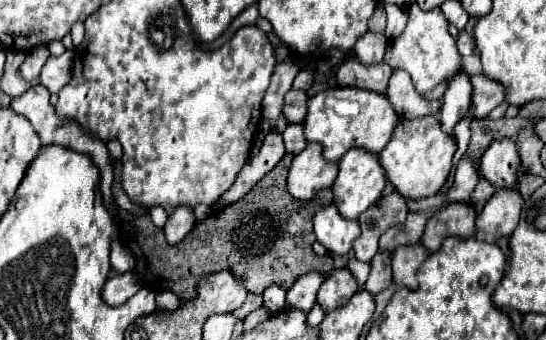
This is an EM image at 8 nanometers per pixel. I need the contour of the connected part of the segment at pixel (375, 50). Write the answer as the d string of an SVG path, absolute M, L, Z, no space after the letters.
M365 32L357 44L355 44L355 56L359 58L359 62L363 64L373 64L373 62L381 62L383 54L385 54L385 34L379 32Z

